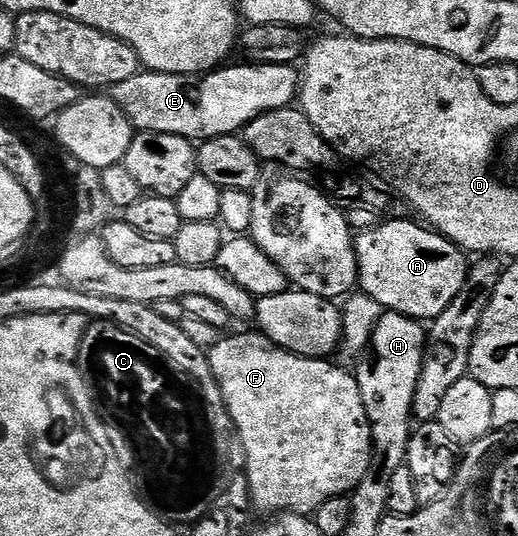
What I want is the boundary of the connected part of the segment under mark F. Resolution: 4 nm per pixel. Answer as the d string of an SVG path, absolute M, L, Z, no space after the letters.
M261 332L238 333L235 337L226 337L230 335L219 336L213 345L209 346L208 354L212 375L219 381L220 391L223 393L223 401L226 404L226 410L233 421L233 428L236 430L236 437L242 442L245 453L245 484L250 489L250 497L254 500L254 505L266 515L277 515L279 513L301 513L303 515L317 514L318 509L328 499L337 497L346 497L354 492L354 489L364 479L365 473L370 466L370 458L374 451L374 440L370 430L370 420L365 413L364 401L361 398L358 380L353 372L341 369L330 359L319 359L316 357L301 357L295 353L290 353L286 349L281 349L274 345Z

